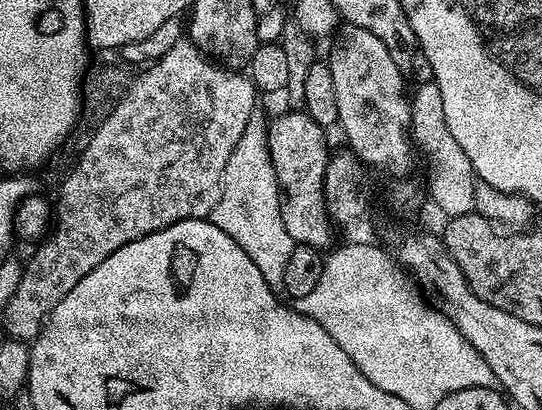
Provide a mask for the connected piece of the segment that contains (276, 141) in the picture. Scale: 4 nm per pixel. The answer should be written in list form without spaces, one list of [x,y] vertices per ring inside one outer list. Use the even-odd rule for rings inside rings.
[[[292,112],[296,113],[284,113],[268,121],[268,150],[280,188],[282,223],[286,223],[286,231],[290,231],[295,244],[324,251],[333,244],[334,230],[334,222],[324,206],[324,176],[330,160],[330,148],[324,138],[326,129],[314,123],[314,119],[310,119],[306,112]]]

